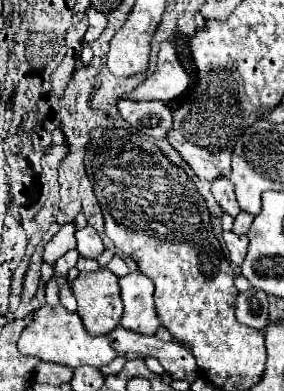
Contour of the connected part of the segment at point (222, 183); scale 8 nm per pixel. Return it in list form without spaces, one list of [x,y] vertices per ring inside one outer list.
[[[226,175],[212,181],[212,193],[214,193],[214,199],[220,203],[220,207],[228,215],[236,217],[240,213],[240,205],[238,205],[238,201],[234,197],[234,187],[232,187],[232,183],[230,183],[230,179]]]

